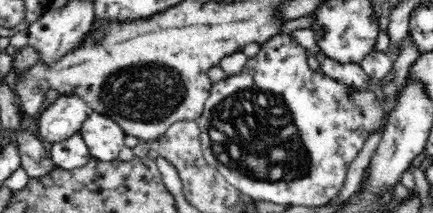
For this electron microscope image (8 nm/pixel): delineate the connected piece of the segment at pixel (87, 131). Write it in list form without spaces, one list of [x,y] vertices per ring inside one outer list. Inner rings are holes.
[[[91,112],[79,130],[90,156],[101,161],[113,161],[124,148],[124,129],[114,120]]]

